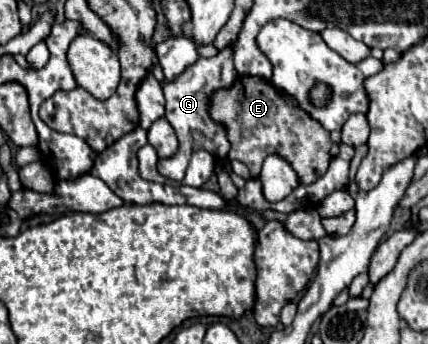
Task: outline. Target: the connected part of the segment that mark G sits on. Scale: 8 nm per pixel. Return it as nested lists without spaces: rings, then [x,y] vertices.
[[[225,47],[223,51],[219,51],[217,57],[213,59],[203,59],[199,57],[195,65],[191,65],[179,79],[175,79],[175,83],[167,83],[163,85],[163,93],[165,93],[165,119],[173,125],[177,137],[179,137],[179,149],[177,155],[173,155],[171,159],[159,159],[157,169],[161,175],[173,179],[173,181],[181,181],[189,163],[189,155],[197,149],[205,149],[209,151],[215,159],[223,161],[231,149],[231,143],[227,139],[227,129],[225,125],[217,123],[211,119],[209,115],[209,103],[211,103],[211,95],[219,89],[231,89],[233,83],[237,79],[235,67],[233,67],[233,49]]]

